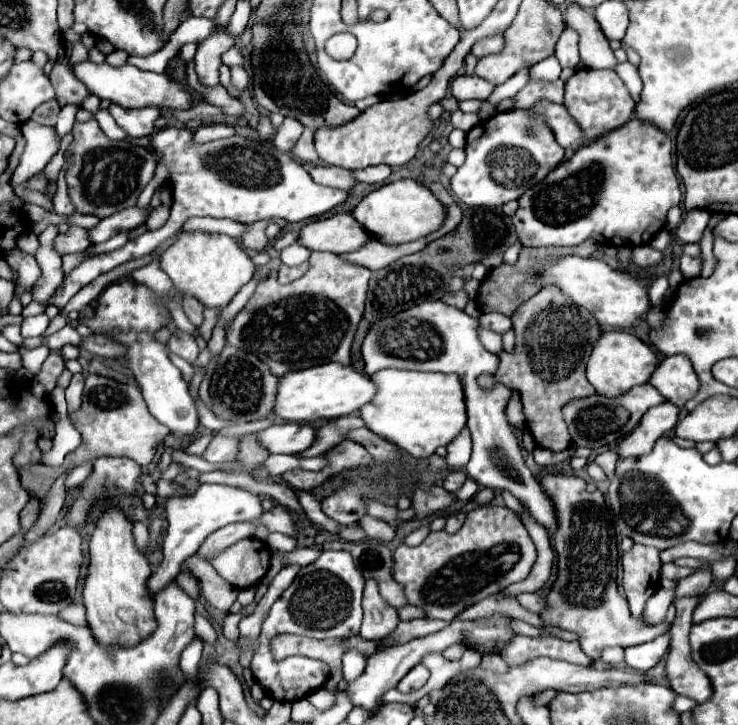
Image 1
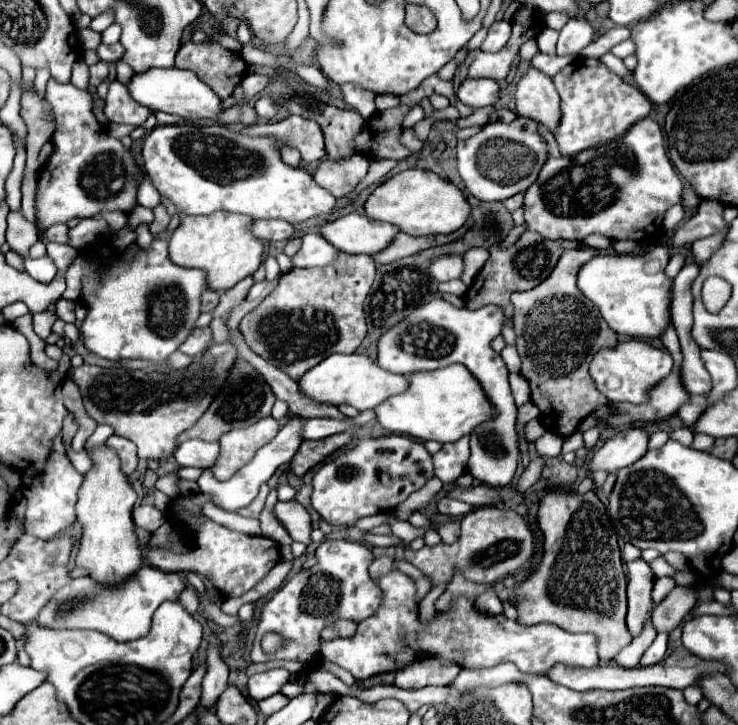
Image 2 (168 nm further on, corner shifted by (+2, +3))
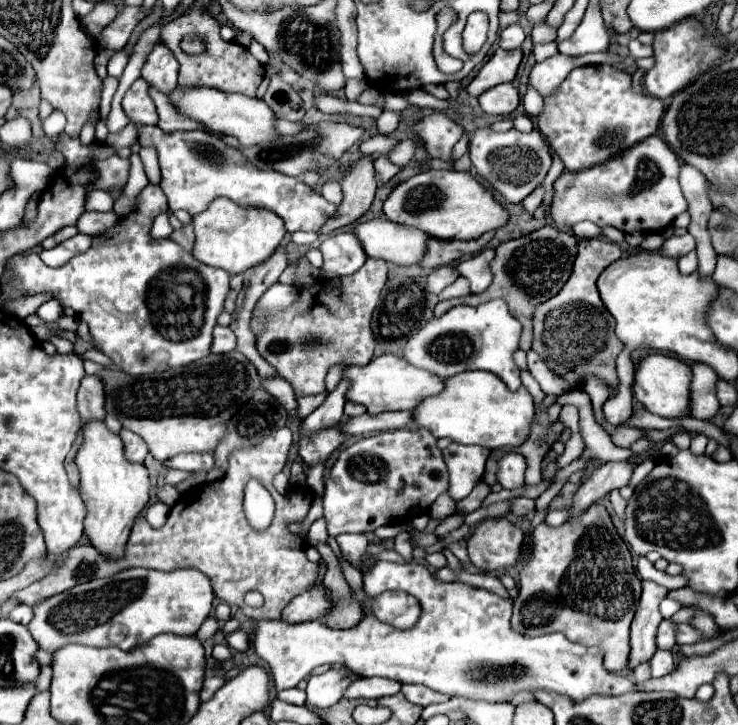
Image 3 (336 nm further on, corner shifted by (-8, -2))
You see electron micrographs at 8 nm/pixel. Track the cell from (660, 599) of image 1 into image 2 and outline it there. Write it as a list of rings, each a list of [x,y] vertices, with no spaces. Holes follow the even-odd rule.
[[[648,618],[648,622],[644,622],[644,630],[628,644],[628,646],[620,650],[620,654],[614,658],[616,664],[624,666],[624,668],[634,668],[640,662],[640,656],[644,654],[644,650],[652,644],[652,640],[656,638],[656,630],[652,626],[652,618]]]

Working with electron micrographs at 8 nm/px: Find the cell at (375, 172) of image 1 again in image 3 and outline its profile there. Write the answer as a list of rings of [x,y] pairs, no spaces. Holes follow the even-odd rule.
[[[328,181],[328,183],[324,183],[318,191],[320,191],[322,197],[326,197],[326,199],[328,199],[330,203],[334,203],[334,205],[338,205],[338,203],[342,201],[342,197],[344,197],[338,181]]]

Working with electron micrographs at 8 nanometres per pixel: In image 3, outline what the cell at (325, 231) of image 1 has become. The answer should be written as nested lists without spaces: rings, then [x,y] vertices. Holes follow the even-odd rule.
[[[372,219],[354,231],[366,255],[390,261],[394,265],[418,265],[426,255],[430,235],[416,227],[392,223],[388,219]]]

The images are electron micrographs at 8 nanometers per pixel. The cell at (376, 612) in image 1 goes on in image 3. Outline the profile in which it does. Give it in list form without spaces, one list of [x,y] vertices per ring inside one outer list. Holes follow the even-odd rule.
[[[400,533],[398,537],[396,537],[396,545],[394,545],[394,549],[406,559],[406,561],[412,561],[412,543],[410,543],[410,533]]]

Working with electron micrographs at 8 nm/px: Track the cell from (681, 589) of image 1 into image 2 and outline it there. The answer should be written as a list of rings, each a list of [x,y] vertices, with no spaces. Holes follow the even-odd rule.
[[[676,586],[652,612],[652,622],[658,632],[672,632],[684,616],[696,604],[696,588],[690,586]]]

